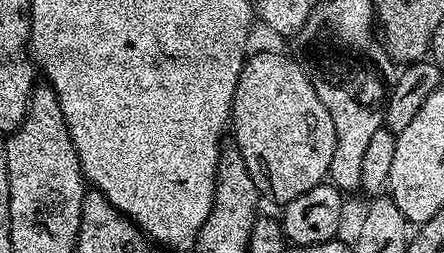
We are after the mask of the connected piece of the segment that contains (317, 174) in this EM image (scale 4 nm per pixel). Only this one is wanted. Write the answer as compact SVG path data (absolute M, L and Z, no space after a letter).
M256 53L245 60L232 100L230 133L236 136L235 148L239 149L257 191L267 200L269 197L279 203L298 199L310 187L321 184L329 176L328 168L336 154L336 132L330 111L318 99L318 91L314 91L303 65L295 56L287 57L284 53Z

